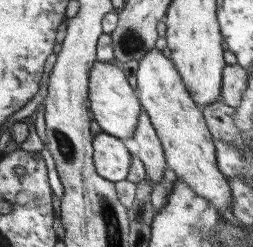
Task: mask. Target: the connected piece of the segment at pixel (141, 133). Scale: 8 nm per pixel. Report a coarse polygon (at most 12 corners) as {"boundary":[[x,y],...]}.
{"boundary":[[146,112],[134,139],[152,184],[168,164],[163,145]]}

